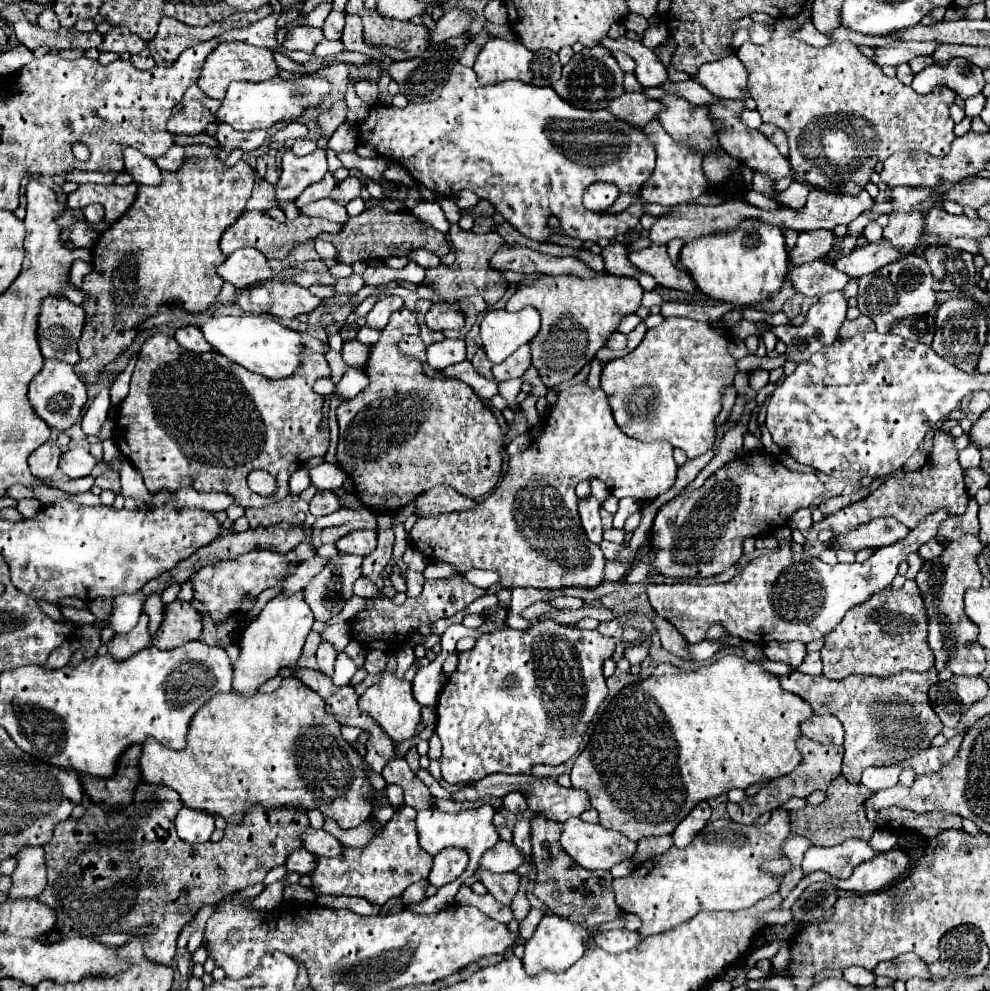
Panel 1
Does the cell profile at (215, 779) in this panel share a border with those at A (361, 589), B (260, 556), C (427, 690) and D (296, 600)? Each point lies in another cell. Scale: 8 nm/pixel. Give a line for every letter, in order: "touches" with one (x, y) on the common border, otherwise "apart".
A: apart
B: apart
C: apart
D: touches (242, 695)

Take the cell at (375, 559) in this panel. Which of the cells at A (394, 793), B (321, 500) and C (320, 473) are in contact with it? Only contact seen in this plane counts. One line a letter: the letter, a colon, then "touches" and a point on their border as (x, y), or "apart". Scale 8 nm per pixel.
A: apart
B: apart
C: apart

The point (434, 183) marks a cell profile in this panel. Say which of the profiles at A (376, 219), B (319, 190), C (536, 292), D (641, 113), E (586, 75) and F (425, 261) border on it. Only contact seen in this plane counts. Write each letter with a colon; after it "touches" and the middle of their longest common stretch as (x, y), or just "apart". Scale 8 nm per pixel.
A: apart
B: apart
C: apart
D: touches (624, 120)
E: touches (573, 104)
F: apart

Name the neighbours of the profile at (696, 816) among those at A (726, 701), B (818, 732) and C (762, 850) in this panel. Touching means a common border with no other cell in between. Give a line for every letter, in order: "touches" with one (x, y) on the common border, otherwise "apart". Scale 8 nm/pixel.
A: touches (687, 814)
B: apart
C: touches (691, 840)

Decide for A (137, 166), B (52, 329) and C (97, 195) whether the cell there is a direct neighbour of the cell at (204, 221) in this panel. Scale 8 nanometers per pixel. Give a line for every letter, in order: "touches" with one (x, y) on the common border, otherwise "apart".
A: touches (153, 185)
B: touches (78, 341)
C: touches (128, 209)

